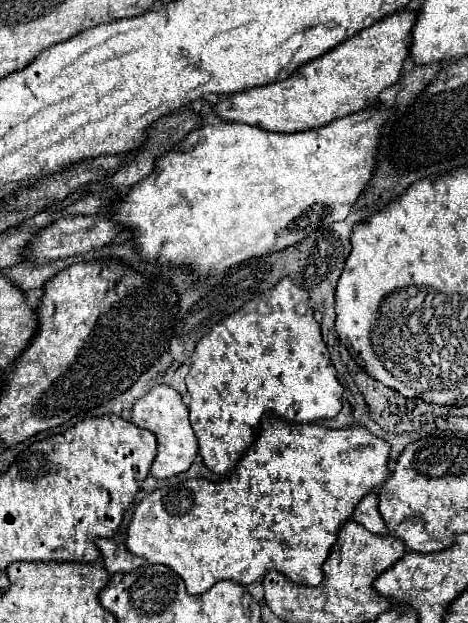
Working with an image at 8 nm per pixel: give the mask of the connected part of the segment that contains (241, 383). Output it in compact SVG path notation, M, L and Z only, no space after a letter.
M283 278L273 290L249 300L237 312L213 326L211 332L197 342L191 362L193 366L187 374L187 388L191 394L189 418L199 440L199 454L203 456L205 466L215 474L225 474L239 462L243 452L259 434L261 422L267 418L315 422L333 418L341 412L343 386L337 380L327 344L323 342L319 324L313 318L309 294L307 290L297 288L291 278Z

